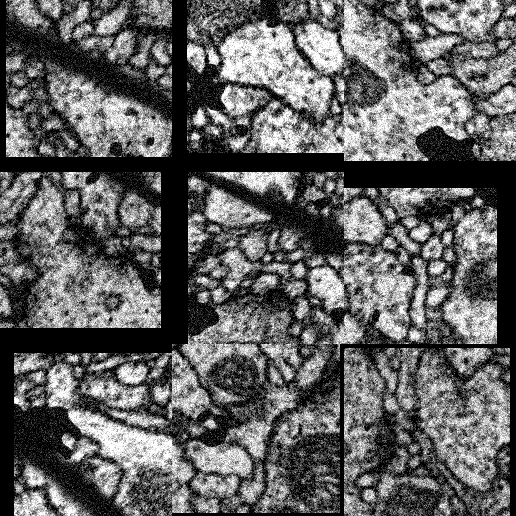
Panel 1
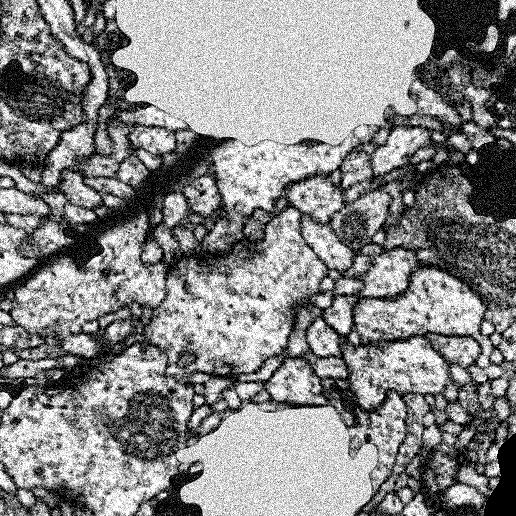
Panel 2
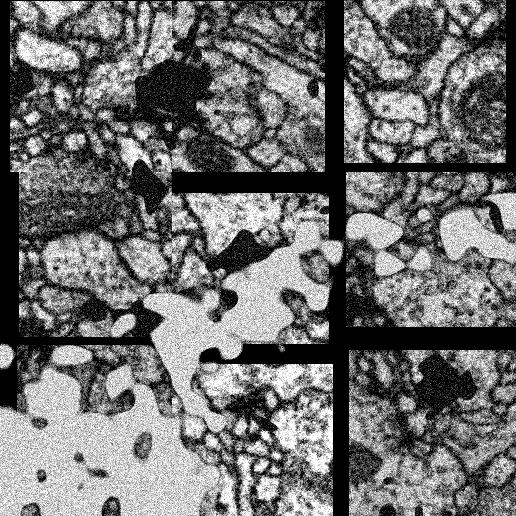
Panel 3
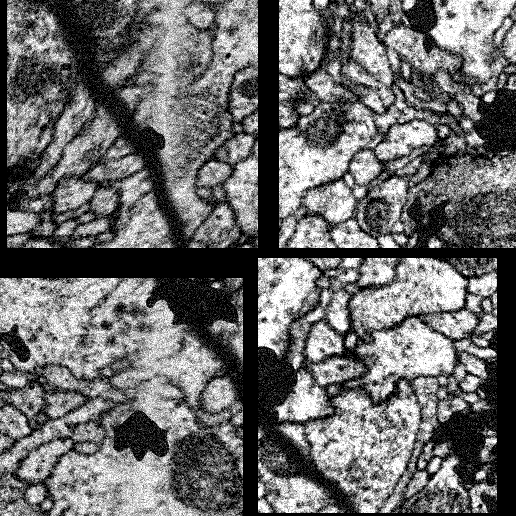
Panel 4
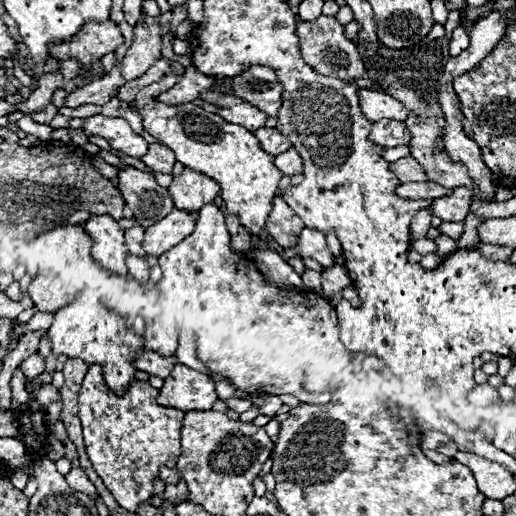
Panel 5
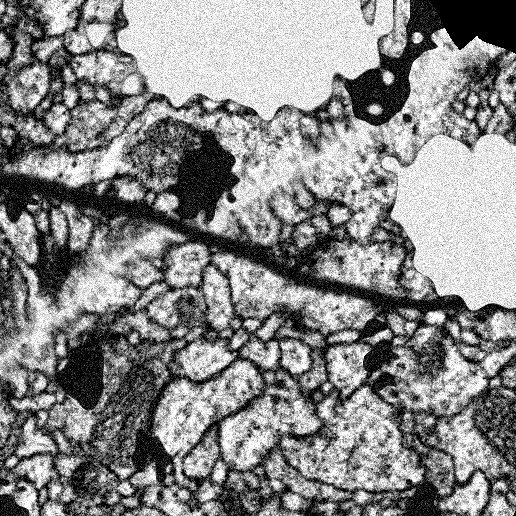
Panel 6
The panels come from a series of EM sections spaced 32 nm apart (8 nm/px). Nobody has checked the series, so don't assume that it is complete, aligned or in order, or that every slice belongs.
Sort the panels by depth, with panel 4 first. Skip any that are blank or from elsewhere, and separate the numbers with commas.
4, 5, 2, 6, 1, 3

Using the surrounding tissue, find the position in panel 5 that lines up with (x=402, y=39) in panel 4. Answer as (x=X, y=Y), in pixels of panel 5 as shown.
(x=108, y=37)

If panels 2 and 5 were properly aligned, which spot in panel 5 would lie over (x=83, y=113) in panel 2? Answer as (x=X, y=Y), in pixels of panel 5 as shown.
(x=457, y=123)

